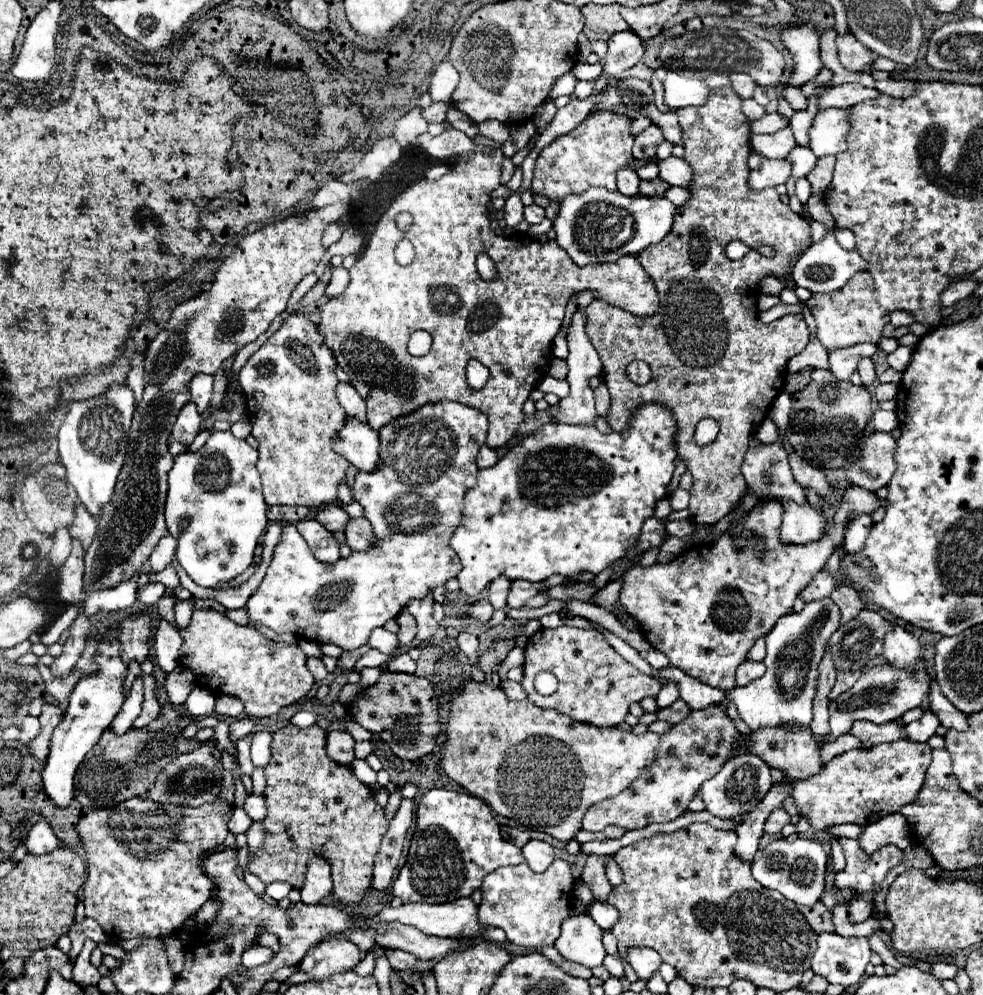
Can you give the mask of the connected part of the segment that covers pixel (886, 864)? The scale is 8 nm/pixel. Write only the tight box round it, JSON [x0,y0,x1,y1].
[836,838,904,894]

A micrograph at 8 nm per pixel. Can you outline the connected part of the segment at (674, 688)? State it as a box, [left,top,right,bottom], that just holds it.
[658,684,678,708]

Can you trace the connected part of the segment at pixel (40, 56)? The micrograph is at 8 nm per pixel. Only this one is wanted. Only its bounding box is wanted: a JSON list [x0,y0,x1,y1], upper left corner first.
[10,2,64,82]

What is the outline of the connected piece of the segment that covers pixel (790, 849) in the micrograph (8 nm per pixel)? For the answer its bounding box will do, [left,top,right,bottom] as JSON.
[752,838,826,906]

